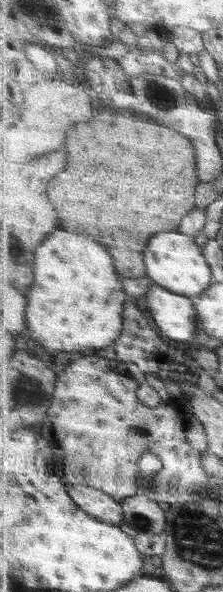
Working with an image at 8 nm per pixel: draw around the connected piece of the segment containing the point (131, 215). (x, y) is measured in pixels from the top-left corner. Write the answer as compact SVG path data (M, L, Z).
M105 105L100 108L105 110L93 122L73 128L73 140L69 140L73 156L68 152L67 172L53 180L49 194L57 200L65 226L73 224L77 232L85 232L111 248L121 274L147 277L143 252L149 240L163 230L177 230L183 218L198 208L195 192L201 180L195 146L185 134L159 126L145 114L115 112L116 108L109 110Z

